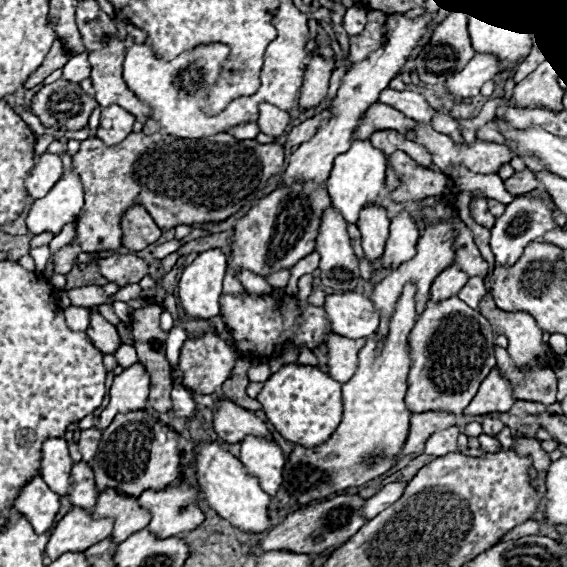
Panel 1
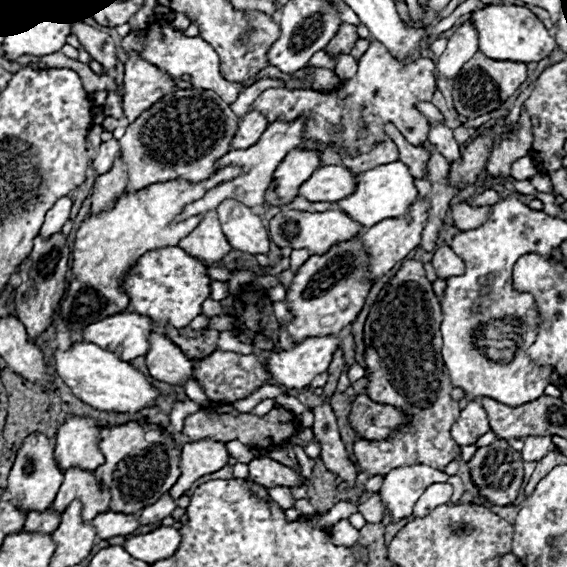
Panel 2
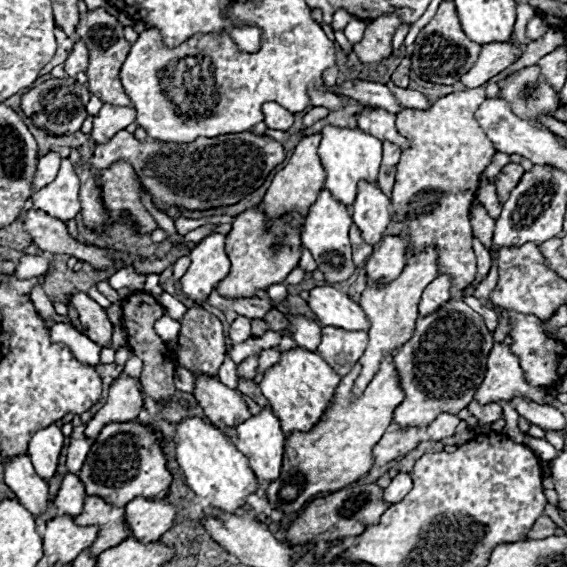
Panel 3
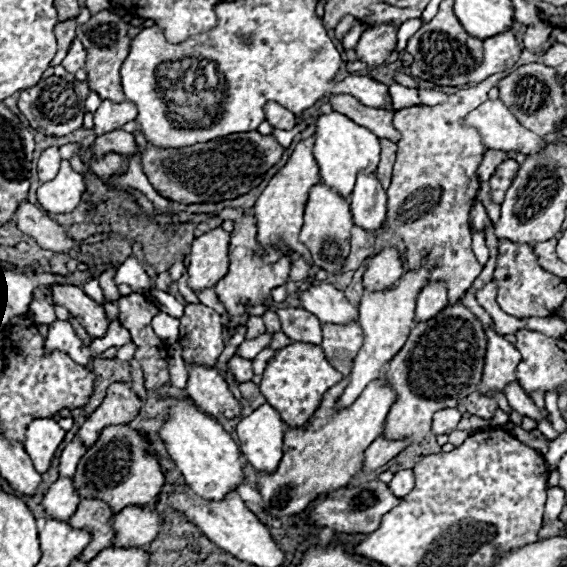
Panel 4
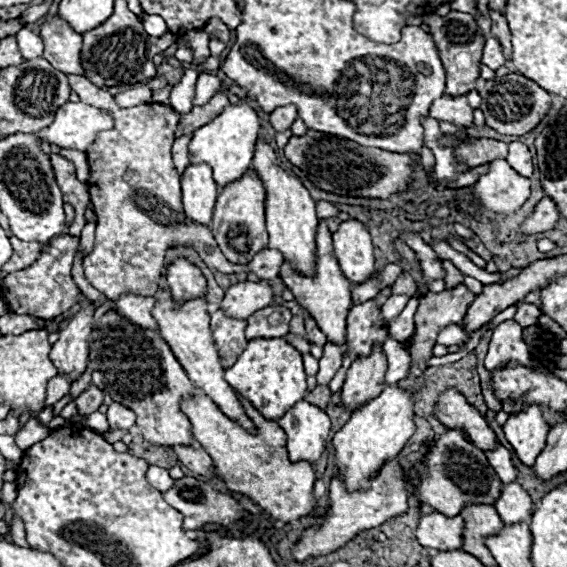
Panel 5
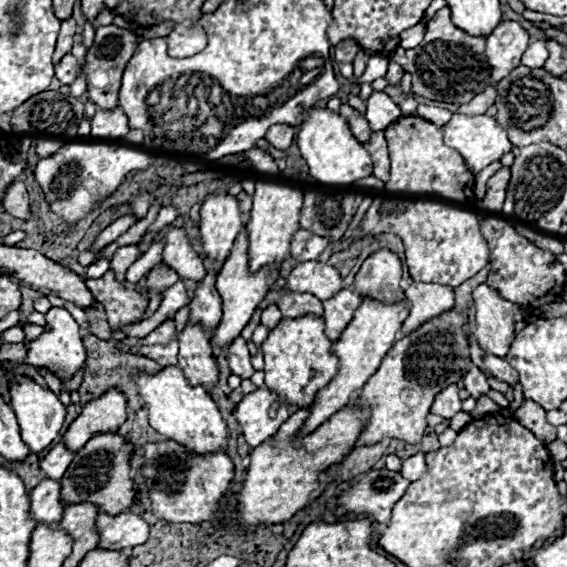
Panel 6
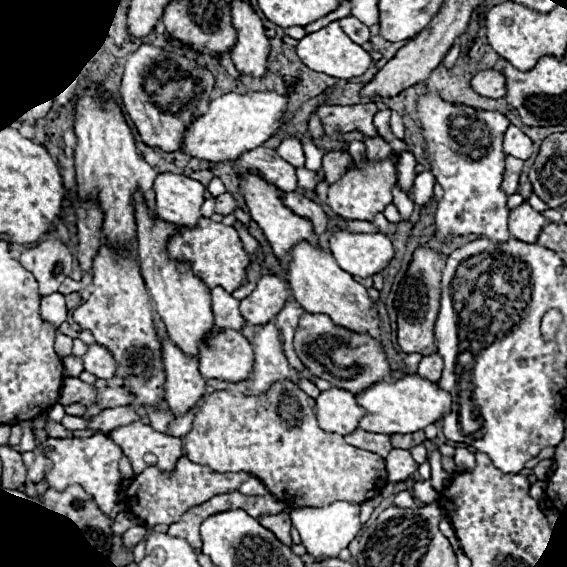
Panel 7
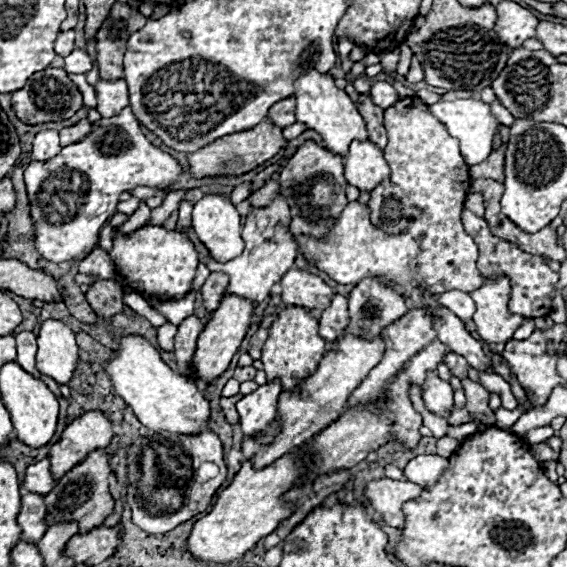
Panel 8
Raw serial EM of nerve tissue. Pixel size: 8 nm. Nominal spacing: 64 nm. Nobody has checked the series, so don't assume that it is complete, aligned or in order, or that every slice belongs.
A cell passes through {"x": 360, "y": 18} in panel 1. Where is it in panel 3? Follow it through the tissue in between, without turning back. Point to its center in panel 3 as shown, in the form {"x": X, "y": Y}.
{"x": 355, "y": 30}

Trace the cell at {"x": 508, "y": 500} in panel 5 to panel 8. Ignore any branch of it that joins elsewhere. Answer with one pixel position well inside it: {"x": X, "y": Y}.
{"x": 32, "y": 519}

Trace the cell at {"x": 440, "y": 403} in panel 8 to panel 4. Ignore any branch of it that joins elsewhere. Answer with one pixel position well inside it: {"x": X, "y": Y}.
{"x": 446, "y": 422}

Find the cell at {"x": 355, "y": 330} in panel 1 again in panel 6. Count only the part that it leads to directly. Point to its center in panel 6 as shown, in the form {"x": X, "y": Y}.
{"x": 323, "y": 281}

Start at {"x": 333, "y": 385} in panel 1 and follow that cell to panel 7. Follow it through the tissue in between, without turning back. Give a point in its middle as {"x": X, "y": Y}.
{"x": 212, "y": 251}

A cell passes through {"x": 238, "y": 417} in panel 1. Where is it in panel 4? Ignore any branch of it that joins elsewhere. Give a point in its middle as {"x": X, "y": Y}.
{"x": 208, "y": 388}

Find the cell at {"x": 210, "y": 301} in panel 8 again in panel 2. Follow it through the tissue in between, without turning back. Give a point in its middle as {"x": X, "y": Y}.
{"x": 225, "y": 377}

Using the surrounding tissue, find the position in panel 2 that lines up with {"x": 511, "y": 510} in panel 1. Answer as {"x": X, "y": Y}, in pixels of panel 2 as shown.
{"x": 19, "y": 100}

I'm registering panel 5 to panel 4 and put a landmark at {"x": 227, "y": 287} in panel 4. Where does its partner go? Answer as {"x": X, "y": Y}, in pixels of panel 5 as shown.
{"x": 339, "y": 287}

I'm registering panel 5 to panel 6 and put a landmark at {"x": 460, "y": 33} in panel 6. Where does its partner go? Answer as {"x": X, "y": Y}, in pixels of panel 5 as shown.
{"x": 104, "y": 21}

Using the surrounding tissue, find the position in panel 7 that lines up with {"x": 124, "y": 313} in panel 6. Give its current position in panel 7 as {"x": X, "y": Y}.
{"x": 328, "y": 123}

